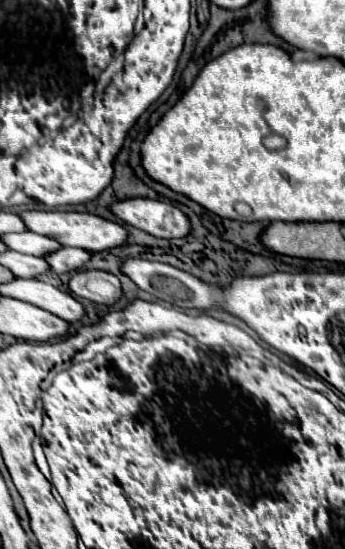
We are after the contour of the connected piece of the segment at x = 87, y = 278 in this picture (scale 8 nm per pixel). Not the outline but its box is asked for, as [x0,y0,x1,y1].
[68,271,122,305]

